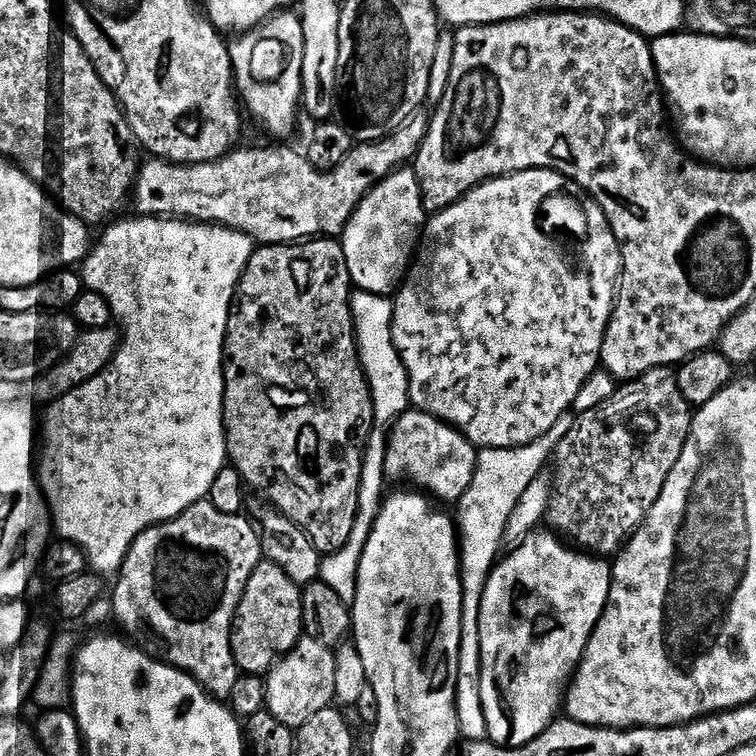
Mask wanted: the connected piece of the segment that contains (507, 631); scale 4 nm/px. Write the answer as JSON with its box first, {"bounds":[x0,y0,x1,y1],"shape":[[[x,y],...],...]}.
{"bounds":[478,530,612,748],"shape":[[[551,530],[532,531],[511,550],[516,554],[516,576],[504,576],[504,572],[492,568],[480,600],[478,675],[487,739],[498,746],[517,748],[538,738],[538,734],[557,719],[559,712],[556,711],[559,708],[561,711],[566,685],[580,665],[584,647],[608,604],[612,577],[609,565],[603,559],[569,546]]]}

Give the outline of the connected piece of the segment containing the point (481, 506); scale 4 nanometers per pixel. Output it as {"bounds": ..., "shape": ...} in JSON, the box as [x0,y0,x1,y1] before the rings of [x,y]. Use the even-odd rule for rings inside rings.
{"bounds":[458,443,543,528],"shape":[[[543,443],[524,444],[521,448],[481,448],[475,461],[472,481],[458,501],[458,528],[470,528],[474,522],[507,522],[530,482],[542,472]]]}

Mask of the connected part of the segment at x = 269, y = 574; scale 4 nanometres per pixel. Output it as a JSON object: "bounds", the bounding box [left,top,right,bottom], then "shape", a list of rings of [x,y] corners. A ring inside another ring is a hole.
{"bounds":[232,562,306,673],"shape":[[[271,562],[257,564],[248,580],[246,590],[240,596],[236,614],[232,617],[232,653],[234,662],[240,667],[241,673],[267,673],[281,656],[288,655],[305,635],[304,619],[306,619],[306,613],[301,585],[295,584],[276,564]],[[272,590],[280,590],[282,600],[284,598],[292,600],[292,608],[288,612],[284,606],[280,610],[272,610],[272,606],[268,606],[268,602],[272,602]],[[266,622],[268,622],[268,626],[276,628],[276,636],[280,636],[280,638],[272,638],[268,642],[258,642],[258,632],[262,630],[262,624],[266,624]]]}

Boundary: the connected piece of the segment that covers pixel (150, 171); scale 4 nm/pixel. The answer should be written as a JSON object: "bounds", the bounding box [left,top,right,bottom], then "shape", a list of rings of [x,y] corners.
{"bounds":[134,146,394,246],"shape":[[[353,146],[342,158],[342,162],[334,169],[328,171],[320,171],[311,165],[307,157],[299,151],[291,152],[288,148],[256,148],[253,152],[233,151],[221,160],[214,161],[213,164],[172,164],[169,160],[158,160],[155,158],[145,159],[145,164],[141,166],[134,176],[134,202],[136,198],[136,208],[141,217],[154,216],[157,218],[175,218],[177,220],[191,220],[197,224],[221,224],[224,228],[233,228],[235,232],[249,236],[257,245],[267,246],[270,244],[286,244],[293,245],[297,242],[307,241],[309,238],[336,238],[344,231],[345,224],[354,214],[354,210],[361,202],[364,196],[375,184],[379,184],[385,176],[388,176],[394,170],[393,161],[378,162],[374,158],[364,160],[364,152]]]}

